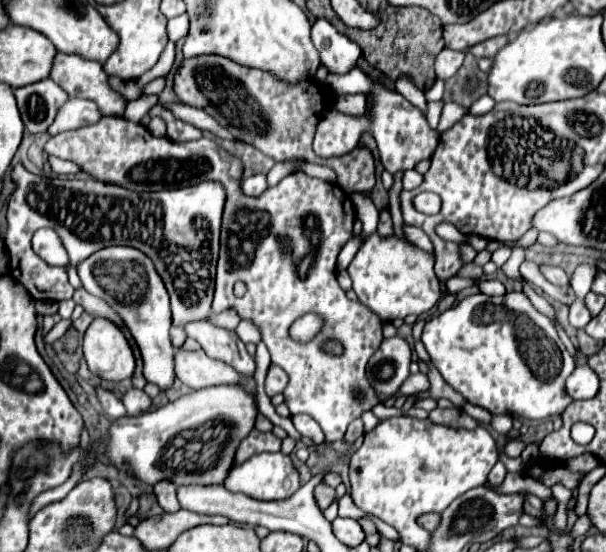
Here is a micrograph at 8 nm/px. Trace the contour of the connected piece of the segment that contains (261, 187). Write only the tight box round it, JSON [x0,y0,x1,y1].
[242,174,266,196]

